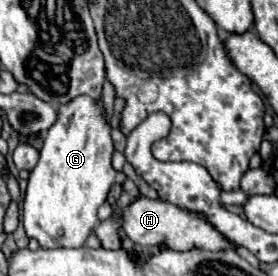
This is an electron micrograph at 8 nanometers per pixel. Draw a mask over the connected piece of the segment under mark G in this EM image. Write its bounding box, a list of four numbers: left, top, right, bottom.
[23,96,125,248]

